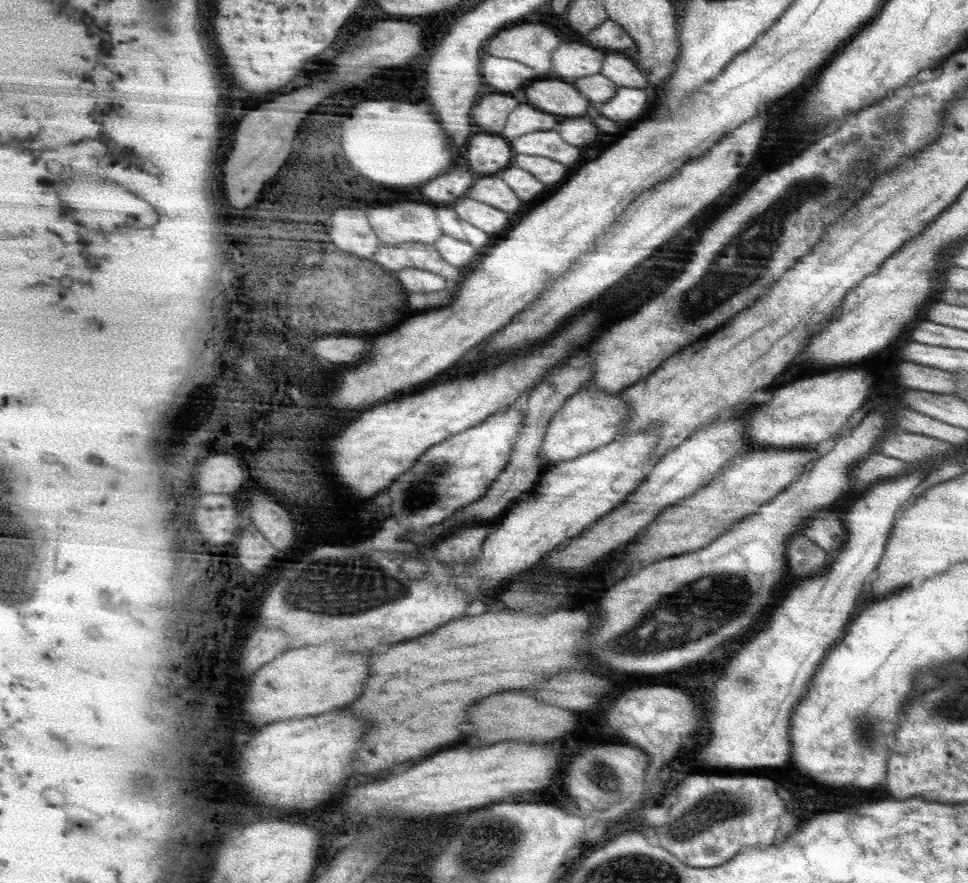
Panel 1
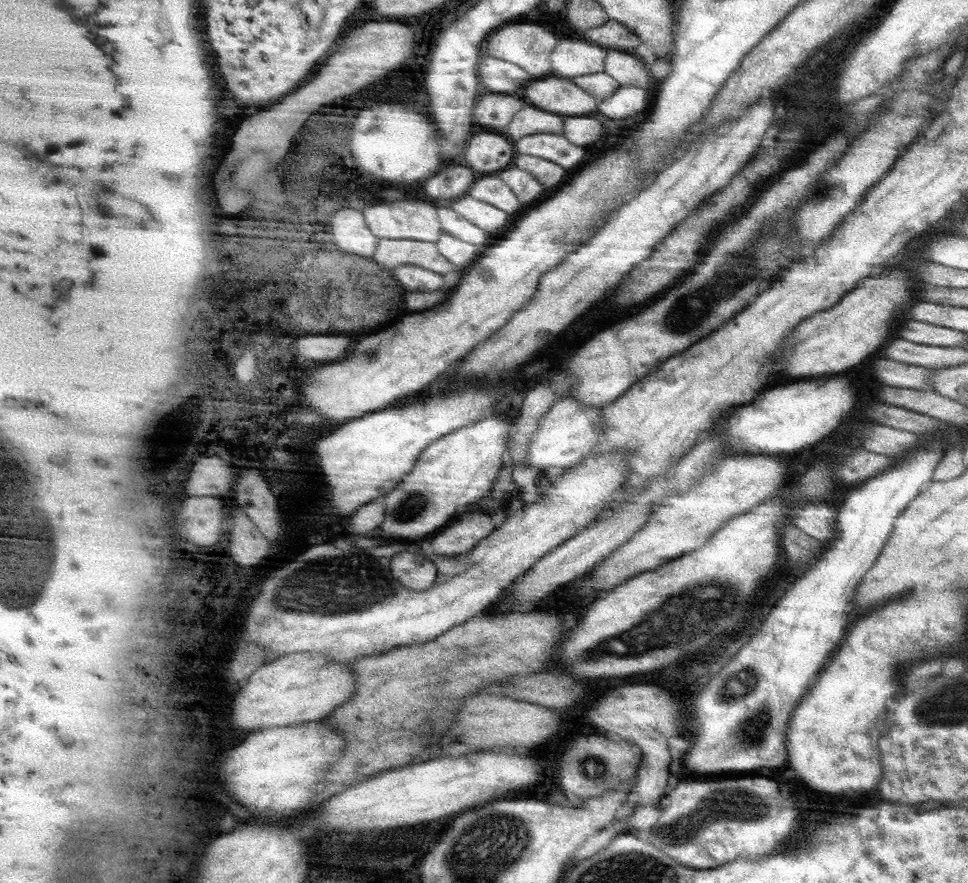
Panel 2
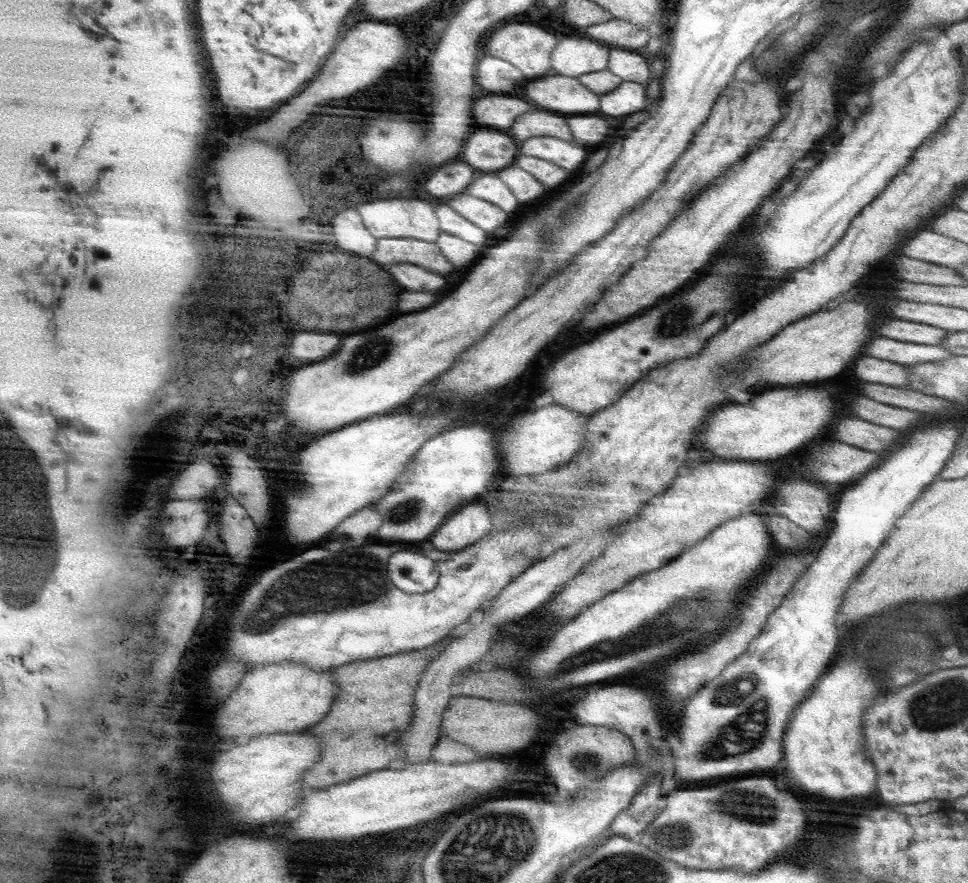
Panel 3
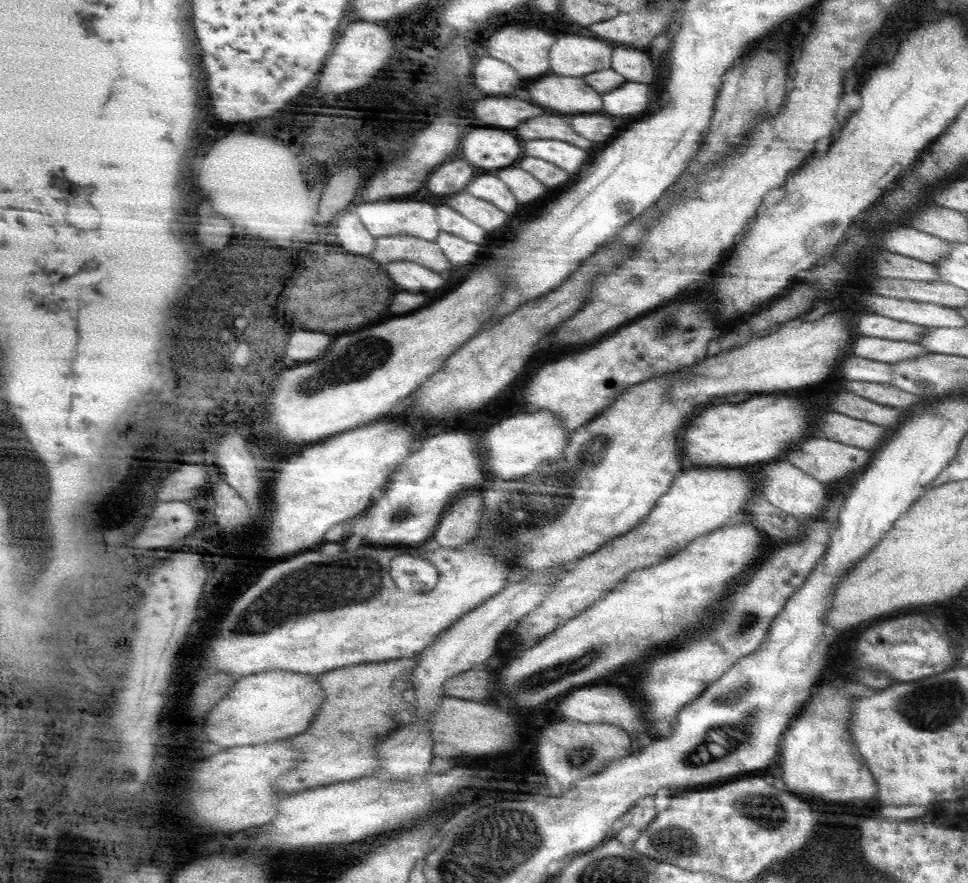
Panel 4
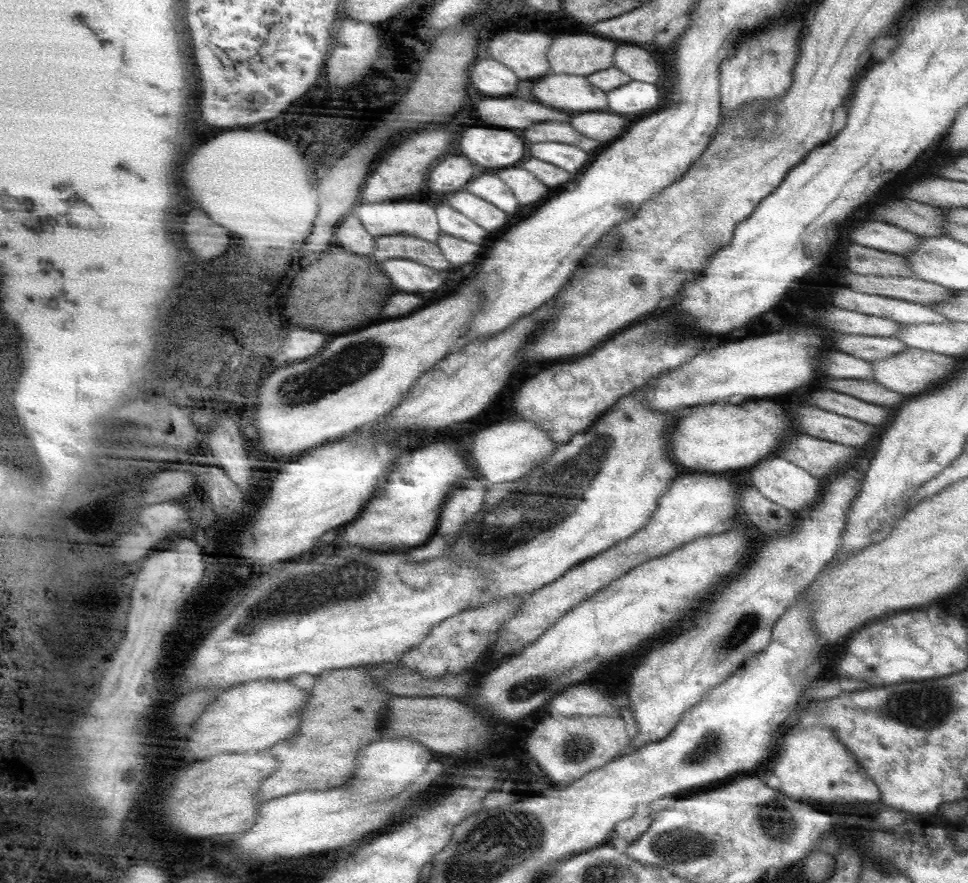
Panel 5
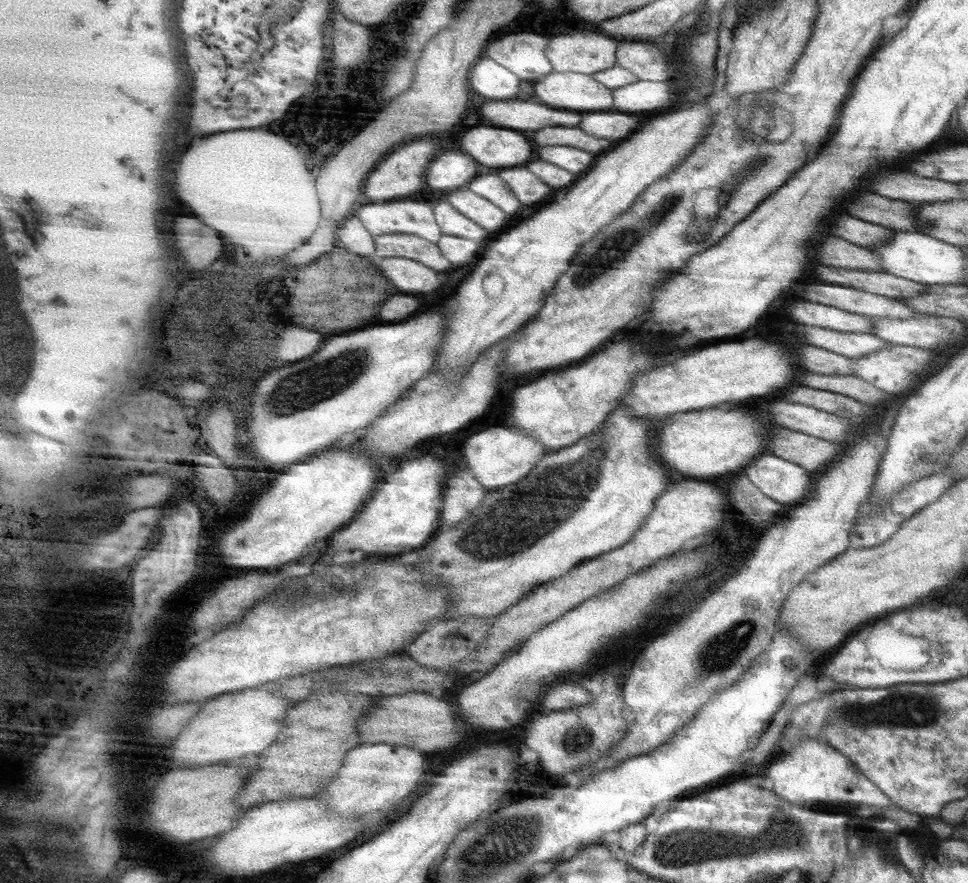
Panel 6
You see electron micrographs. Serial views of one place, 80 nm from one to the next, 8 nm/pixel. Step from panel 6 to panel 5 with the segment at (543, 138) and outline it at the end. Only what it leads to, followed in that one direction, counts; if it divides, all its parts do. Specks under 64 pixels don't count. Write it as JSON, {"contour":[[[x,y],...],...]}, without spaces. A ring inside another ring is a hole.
{"contour":[[[539,122],[539,124],[525,128],[521,136],[525,136],[529,142],[565,142],[585,152],[601,146],[599,142],[577,134],[567,122]]]}

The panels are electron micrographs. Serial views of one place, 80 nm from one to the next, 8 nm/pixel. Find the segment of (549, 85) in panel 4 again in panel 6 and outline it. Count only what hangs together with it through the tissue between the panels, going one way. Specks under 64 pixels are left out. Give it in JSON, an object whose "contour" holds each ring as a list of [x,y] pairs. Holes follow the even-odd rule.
{"contour":[[[553,72],[542,81],[535,82],[534,88],[537,98],[553,108],[575,112],[614,108],[612,90],[597,84],[590,74]]]}

